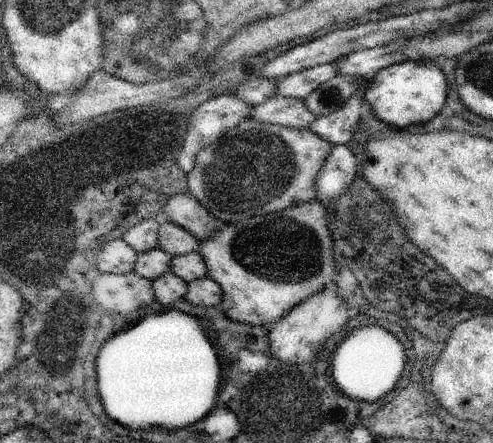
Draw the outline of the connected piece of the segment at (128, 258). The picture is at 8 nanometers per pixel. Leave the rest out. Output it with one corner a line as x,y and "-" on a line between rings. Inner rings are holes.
114,240
100,250
98,270
115,275
131,273
135,270
137,256
137,252
125,240

